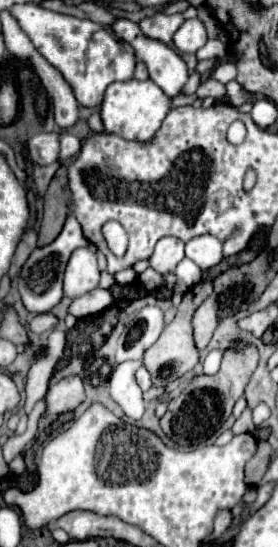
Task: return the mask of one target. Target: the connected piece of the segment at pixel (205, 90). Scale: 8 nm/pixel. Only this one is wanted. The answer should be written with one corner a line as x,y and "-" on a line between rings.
205,80
201,86
199,86
199,90
197,90
197,96
199,98
207,98
207,96
211,96
211,98
225,98
225,94
227,94
227,90
225,90
225,84
221,84
221,82
217,82
217,80

